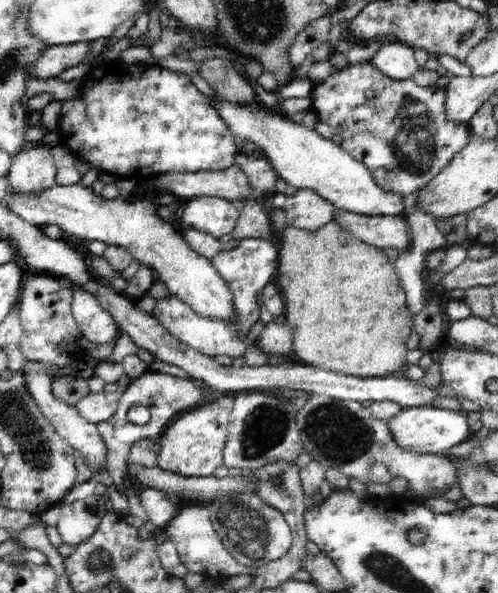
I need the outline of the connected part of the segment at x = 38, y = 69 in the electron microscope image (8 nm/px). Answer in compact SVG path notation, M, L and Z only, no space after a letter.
M92 41L80 42L78 44L70 44L64 46L49 47L38 61L33 63L33 75L38 80L48 80L58 75L71 67L83 63L92 48Z

